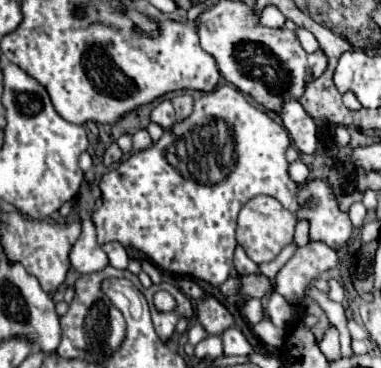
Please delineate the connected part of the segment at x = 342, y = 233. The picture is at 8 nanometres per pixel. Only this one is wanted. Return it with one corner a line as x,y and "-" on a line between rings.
309,179
305,185
299,187
297,193
299,205
303,205
305,199
311,195
319,199
319,205
315,209
299,207
297,211
297,217
307,219
311,225
309,239
323,241
333,249
345,247
353,235
353,227
349,215
339,209
331,185
325,179

